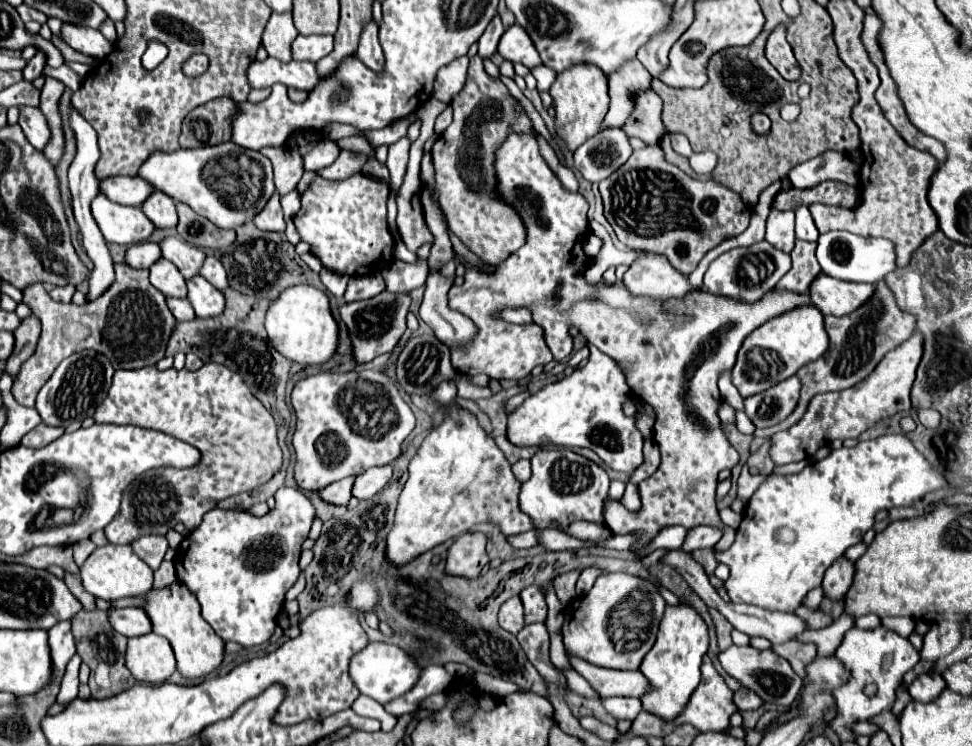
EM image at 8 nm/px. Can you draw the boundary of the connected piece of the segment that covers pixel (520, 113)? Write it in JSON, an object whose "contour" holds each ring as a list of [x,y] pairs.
{"contour":[[[473,56],[469,62],[469,72],[467,72],[467,82],[463,90],[451,100],[453,108],[453,122],[451,126],[443,132],[443,136],[435,142],[433,146],[433,166],[435,166],[435,178],[437,178],[437,192],[441,194],[441,208],[443,214],[447,216],[449,228],[461,238],[461,242],[475,252],[483,262],[491,266],[499,266],[509,254],[519,250],[519,246],[525,244],[525,222],[517,214],[515,208],[511,208],[499,194],[497,194],[497,176],[495,176],[495,150],[505,142],[505,138],[511,132],[517,134],[531,134],[537,136],[533,130],[533,124],[529,116],[525,114],[523,106],[507,92],[507,86],[491,78],[485,68],[481,56]]]}

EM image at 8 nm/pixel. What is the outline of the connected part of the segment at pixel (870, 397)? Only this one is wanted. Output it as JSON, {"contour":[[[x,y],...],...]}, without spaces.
{"contour":[[[915,332],[901,346],[893,348],[883,356],[883,360],[875,366],[875,370],[859,384],[843,390],[843,392],[827,392],[817,394],[805,412],[805,416],[785,432],[779,432],[771,438],[771,458],[775,464],[789,464],[811,458],[821,446],[827,446],[831,440],[847,440],[859,438],[861,432],[871,428],[873,424],[895,416],[897,412],[911,410],[909,392],[915,380],[915,370],[923,356],[923,336]]]}

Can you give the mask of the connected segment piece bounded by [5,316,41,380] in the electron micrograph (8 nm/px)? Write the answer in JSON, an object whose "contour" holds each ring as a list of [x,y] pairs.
{"contour":[[[35,316],[25,318],[21,322],[21,326],[13,332],[15,334],[15,348],[13,348],[13,354],[7,358],[7,366],[5,366],[5,372],[13,380],[17,378],[17,374],[21,370],[21,364],[35,352],[39,332],[41,332],[41,326],[39,326],[39,320]]]}

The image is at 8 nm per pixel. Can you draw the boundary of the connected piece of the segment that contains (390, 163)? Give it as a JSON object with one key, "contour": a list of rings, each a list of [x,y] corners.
{"contour":[[[401,138],[399,142],[389,146],[389,158],[387,158],[387,168],[391,174],[391,188],[397,194],[407,170],[407,160],[409,160],[409,138]]]}

